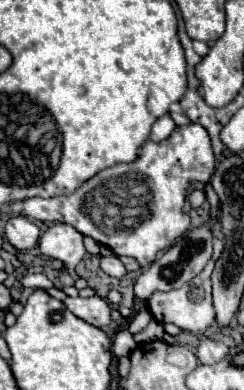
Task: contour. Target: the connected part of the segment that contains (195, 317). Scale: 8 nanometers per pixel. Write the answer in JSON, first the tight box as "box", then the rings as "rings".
{"box":[147,238,223,334],"rings":[[[215,238],[215,250],[213,250],[213,258],[211,262],[203,268],[201,274],[195,276],[195,280],[191,280],[189,284],[183,284],[177,290],[169,290],[169,292],[155,292],[147,306],[149,312],[155,316],[157,322],[171,322],[175,326],[179,326],[181,330],[193,332],[193,334],[201,334],[205,332],[209,326],[213,326],[215,320],[215,312],[213,312],[213,302],[211,302],[211,272],[215,266],[215,260],[219,258],[219,254],[223,252],[223,242]]]}

